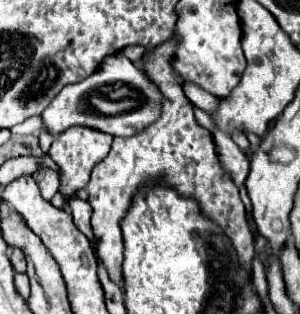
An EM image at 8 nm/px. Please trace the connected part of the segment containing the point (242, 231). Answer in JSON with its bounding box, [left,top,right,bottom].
[86,36,254,282]

